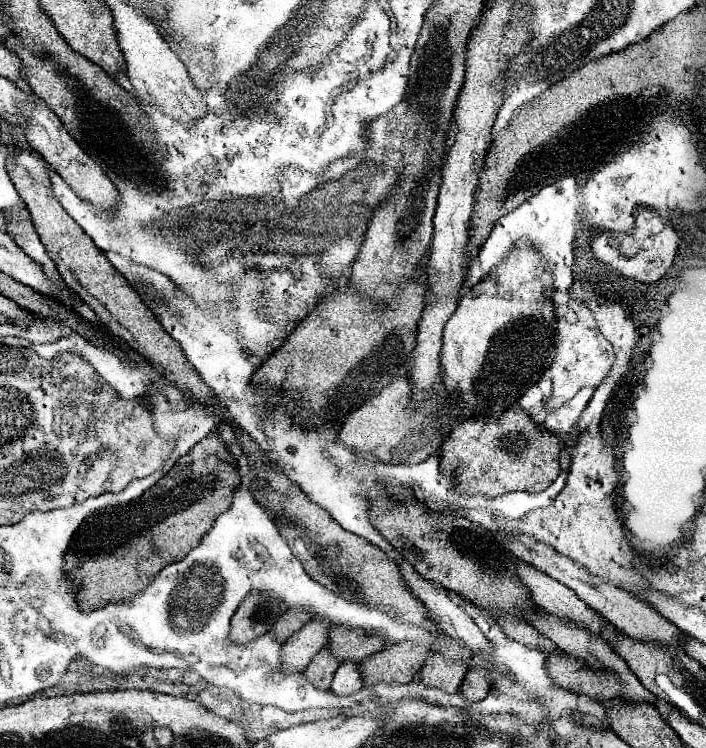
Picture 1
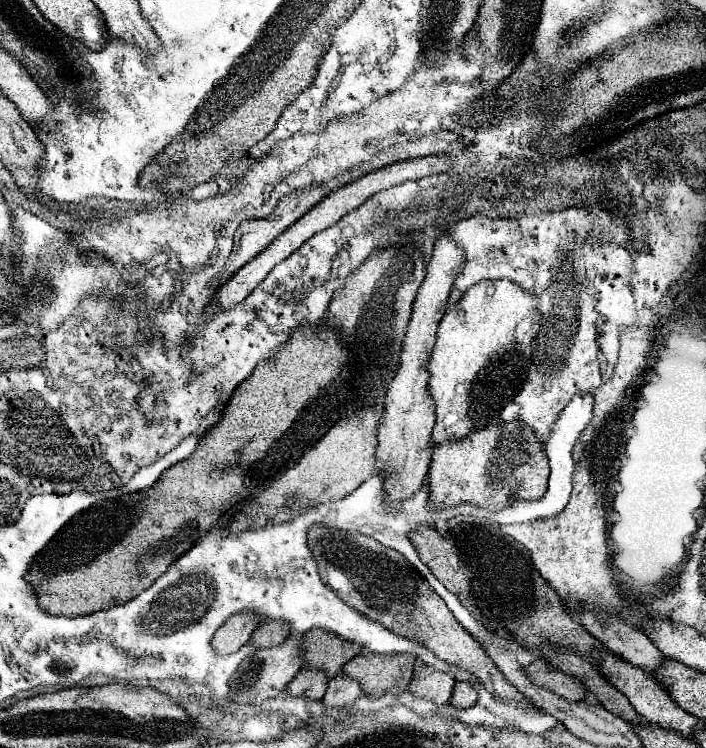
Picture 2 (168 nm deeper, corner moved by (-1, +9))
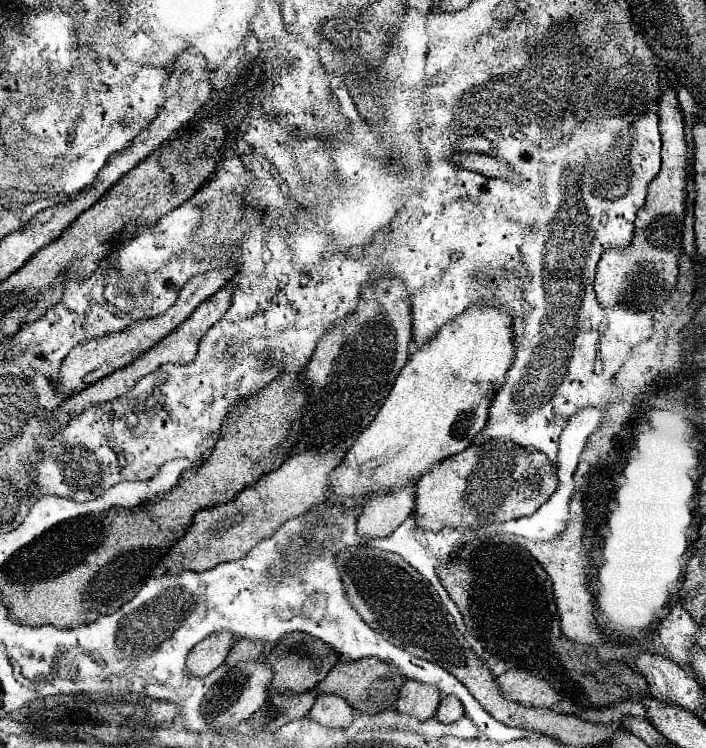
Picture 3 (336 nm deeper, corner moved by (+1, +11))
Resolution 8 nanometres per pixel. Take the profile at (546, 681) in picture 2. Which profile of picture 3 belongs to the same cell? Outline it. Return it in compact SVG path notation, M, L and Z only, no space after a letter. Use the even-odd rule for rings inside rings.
M509 669L497 677L497 683L501 685L505 697L523 705L551 707L561 701L557 691L547 681L537 679L531 671L525 669Z

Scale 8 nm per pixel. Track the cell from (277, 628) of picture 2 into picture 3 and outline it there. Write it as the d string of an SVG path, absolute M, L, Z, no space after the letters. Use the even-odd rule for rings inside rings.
M239 639L233 649L227 655L225 665L235 667L239 661L247 661L247 659L257 659L261 653L265 651L265 643L259 641L251 641L251 639Z

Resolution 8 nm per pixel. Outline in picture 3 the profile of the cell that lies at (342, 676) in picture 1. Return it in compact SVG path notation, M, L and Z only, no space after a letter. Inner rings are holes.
M319 693L309 717L327 727L347 727L353 719L353 707L343 697L333 697L331 693Z

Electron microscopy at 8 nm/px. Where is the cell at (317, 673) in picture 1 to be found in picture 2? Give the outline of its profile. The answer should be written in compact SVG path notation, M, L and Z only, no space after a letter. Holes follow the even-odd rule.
M299 671L299 675L295 675L295 679L287 685L287 691L311 701L323 699L327 691L327 679L323 679L319 671Z

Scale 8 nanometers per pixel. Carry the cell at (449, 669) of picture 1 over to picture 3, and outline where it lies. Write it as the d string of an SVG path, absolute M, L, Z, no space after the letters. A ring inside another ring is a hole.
M409 679L399 691L397 711L411 713L419 717L421 721L425 721L437 713L439 701L441 701L441 695L437 693L435 685L425 685L425 683Z

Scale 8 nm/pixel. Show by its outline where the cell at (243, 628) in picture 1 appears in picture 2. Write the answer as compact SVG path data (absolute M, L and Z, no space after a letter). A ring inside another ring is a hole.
M237 613L219 631L215 633L211 645L219 655L229 655L239 651L249 639L255 627L259 625L259 619L253 613Z

